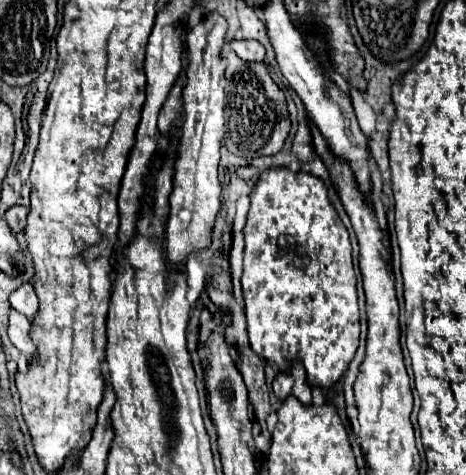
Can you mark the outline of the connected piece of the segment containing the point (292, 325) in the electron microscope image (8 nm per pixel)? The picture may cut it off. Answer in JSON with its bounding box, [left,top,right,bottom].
[243,166,359,388]

